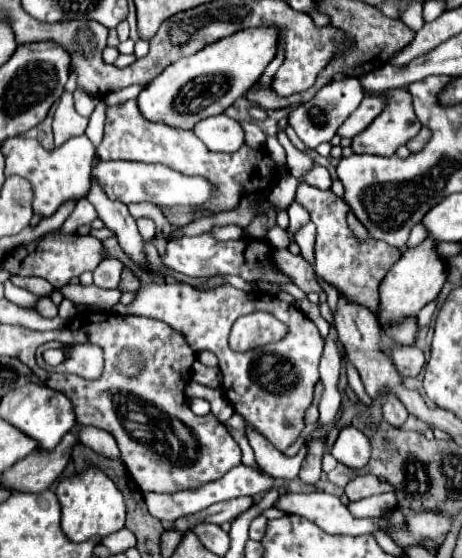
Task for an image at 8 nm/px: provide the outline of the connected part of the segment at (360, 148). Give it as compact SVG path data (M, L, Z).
M405 88L399 90L385 90L385 94L379 94L385 98L385 110L361 132L357 138L353 138L351 148L355 154L377 154L377 156L393 156L395 150L403 144L407 144L419 130L421 122L417 120L411 104L411 94Z

